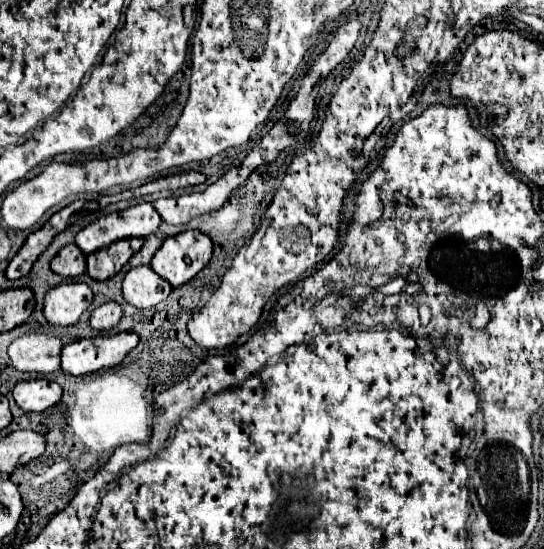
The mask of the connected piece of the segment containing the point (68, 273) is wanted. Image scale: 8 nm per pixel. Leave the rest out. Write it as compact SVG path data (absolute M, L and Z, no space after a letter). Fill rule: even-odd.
M74 243L66 245L50 263L52 271L64 277L78 277L86 271L86 255Z

